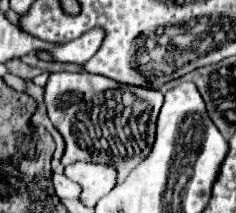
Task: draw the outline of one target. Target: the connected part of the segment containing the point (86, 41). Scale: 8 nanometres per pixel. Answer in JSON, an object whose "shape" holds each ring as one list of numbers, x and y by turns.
{"shape":[[94,27,80,35,78,39,66,43,66,45,52,45,30,35,30,52,39,49,46,49,52,53,56,61,70,61,70,63,86,63,102,45,106,37,106,31,100,27]]}

